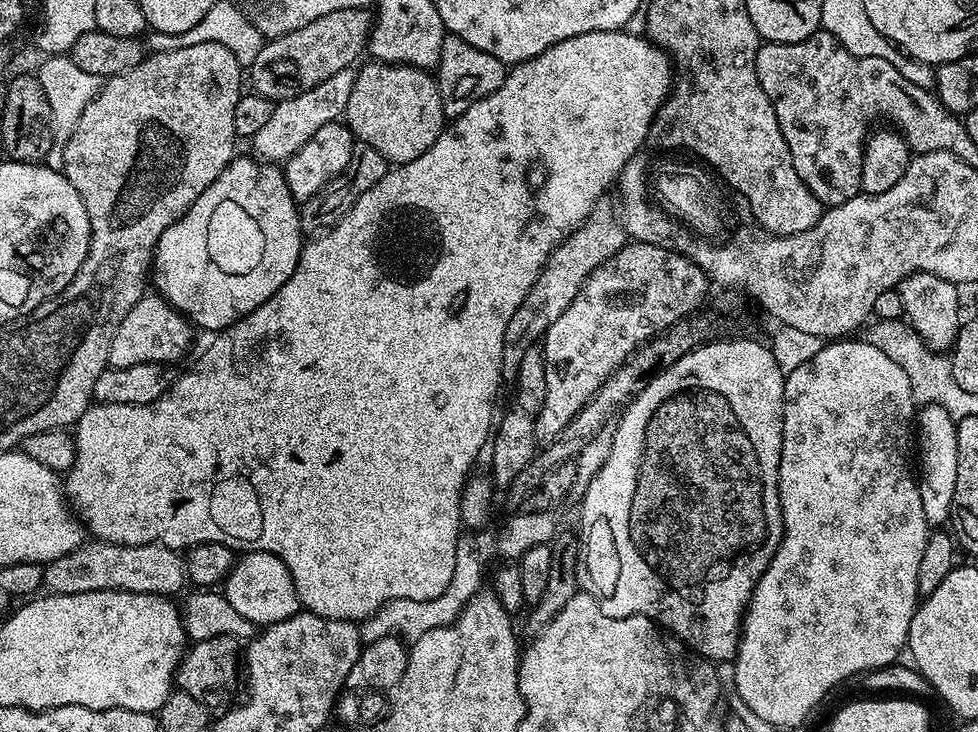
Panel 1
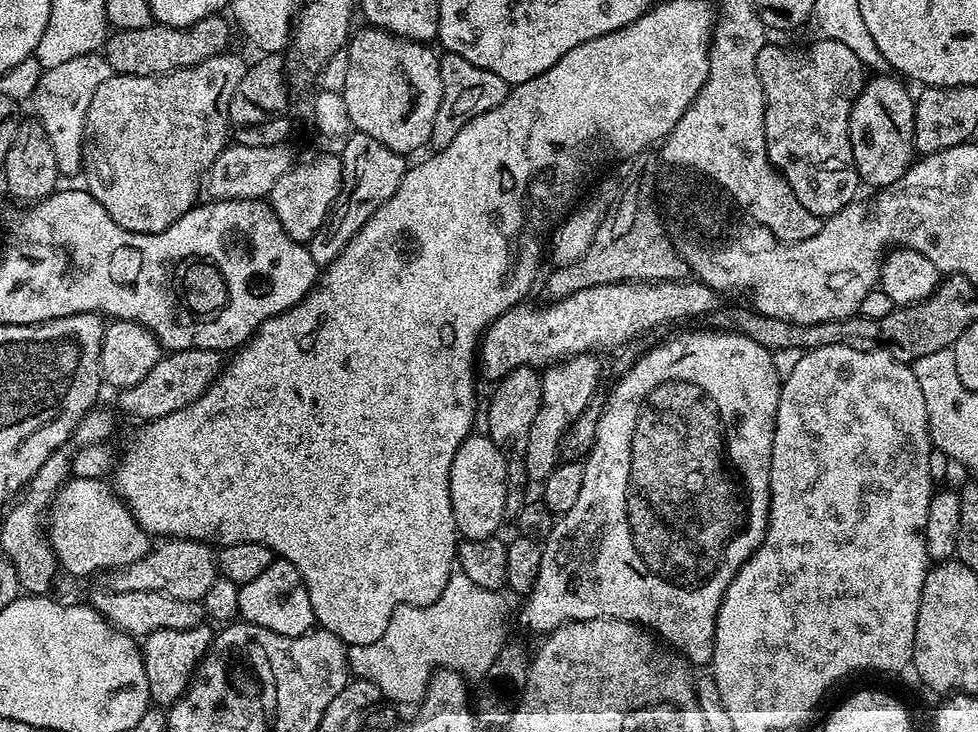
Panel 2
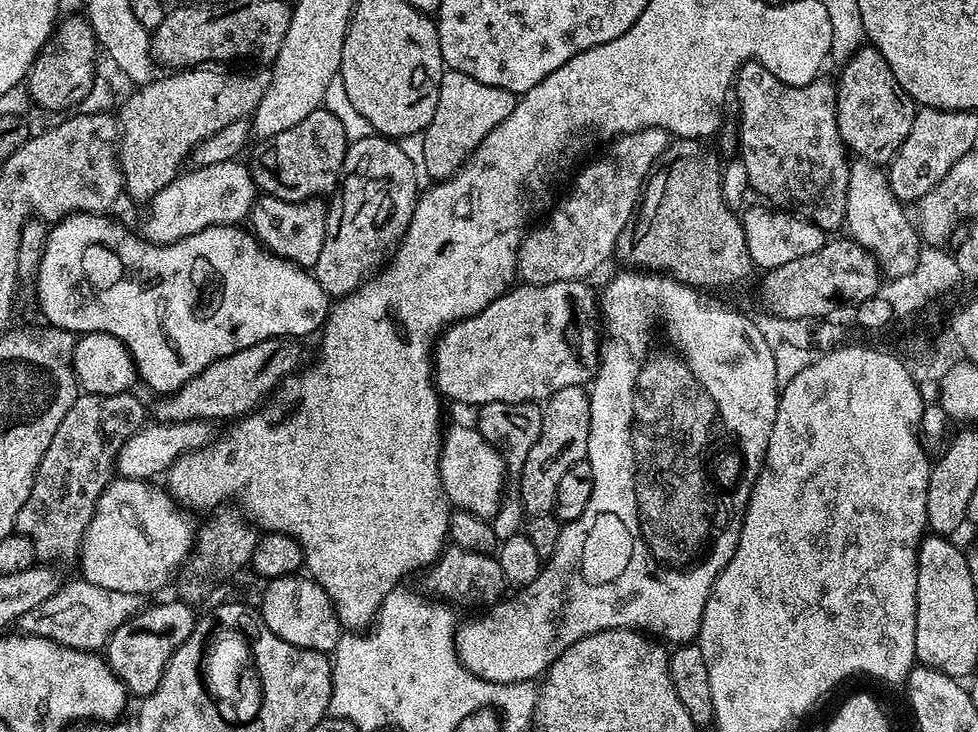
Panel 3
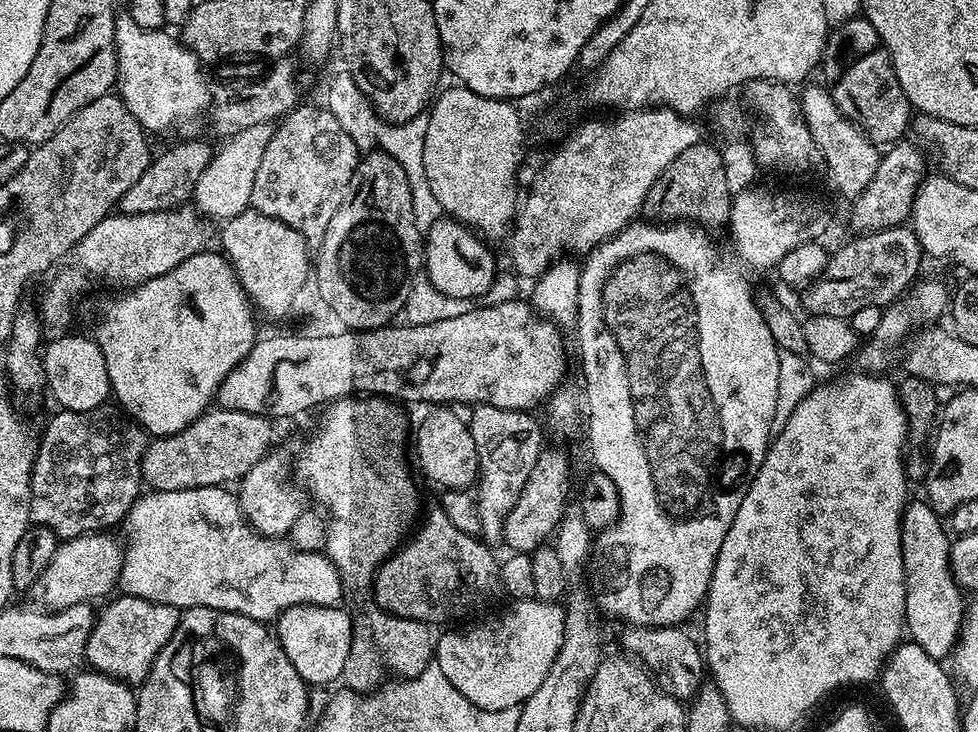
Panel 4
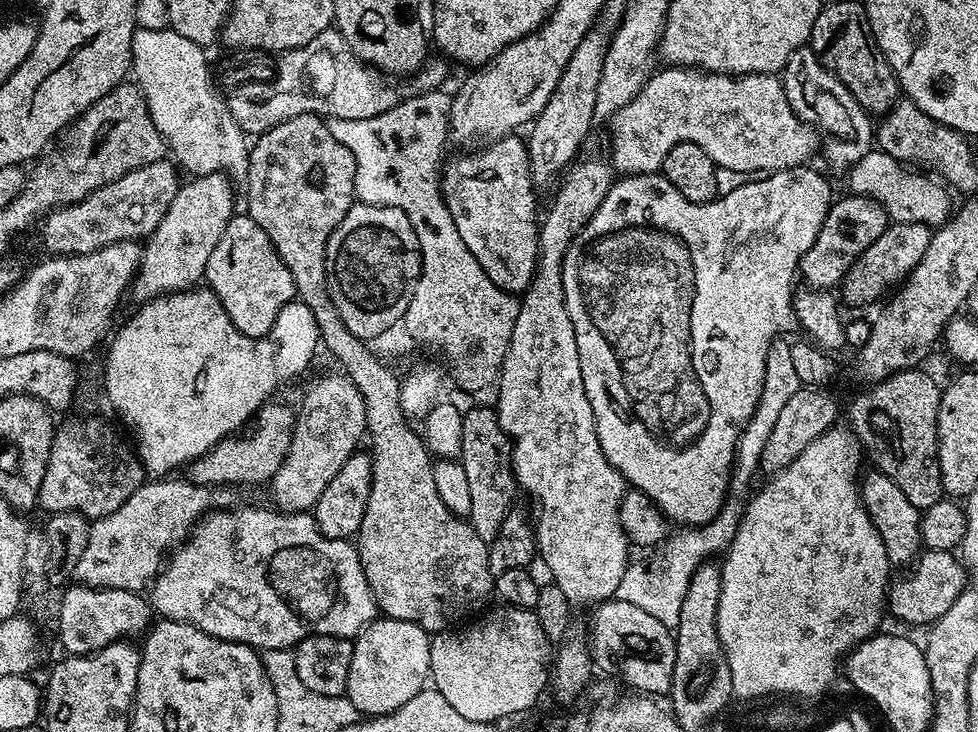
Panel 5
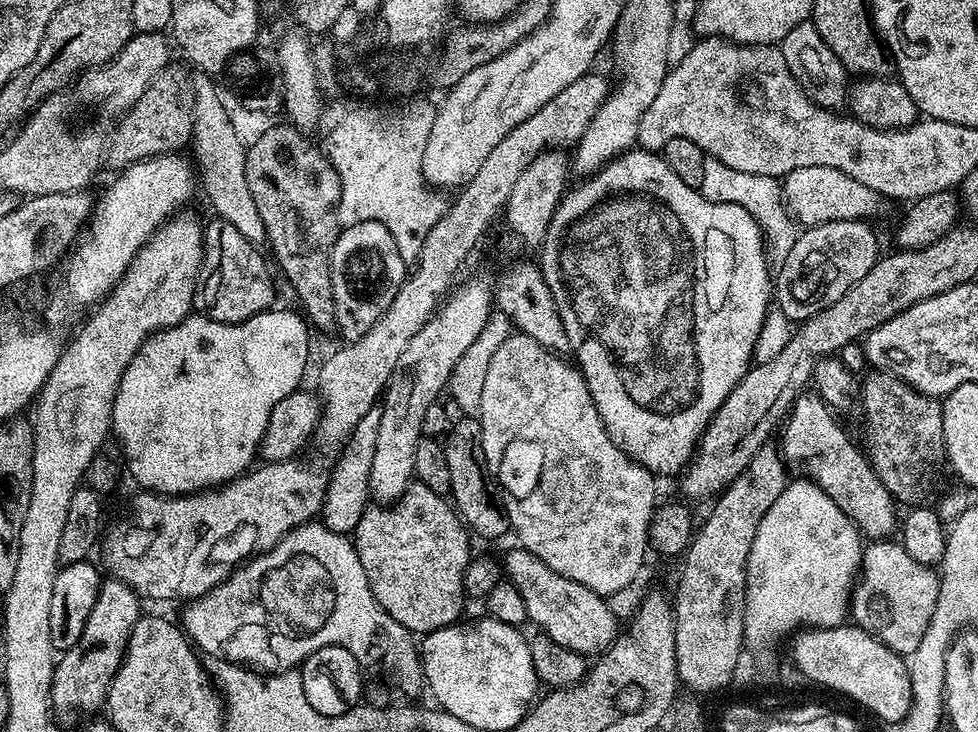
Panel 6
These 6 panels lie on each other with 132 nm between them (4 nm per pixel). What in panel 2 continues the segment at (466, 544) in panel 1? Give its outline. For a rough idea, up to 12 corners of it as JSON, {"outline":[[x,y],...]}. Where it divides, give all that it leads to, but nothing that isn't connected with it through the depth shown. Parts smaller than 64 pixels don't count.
{"outline":[[453,571],[433,604],[398,606],[349,669],[385,701],[424,699],[439,668],[482,678],[508,604]]}

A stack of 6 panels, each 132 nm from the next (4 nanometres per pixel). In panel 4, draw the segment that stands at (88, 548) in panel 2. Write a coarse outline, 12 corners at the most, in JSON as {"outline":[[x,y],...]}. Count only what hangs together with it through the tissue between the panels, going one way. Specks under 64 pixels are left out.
{"outline":[[224,486],[148,490],[119,591],[275,621],[337,607],[332,559]]}

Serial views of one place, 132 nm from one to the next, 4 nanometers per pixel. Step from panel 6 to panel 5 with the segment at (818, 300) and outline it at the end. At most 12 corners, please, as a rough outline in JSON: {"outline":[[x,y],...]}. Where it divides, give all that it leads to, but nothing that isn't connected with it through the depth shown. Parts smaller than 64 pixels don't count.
{"outline":[[848,194],[828,209],[798,269],[832,290],[890,223],[880,203]]}

